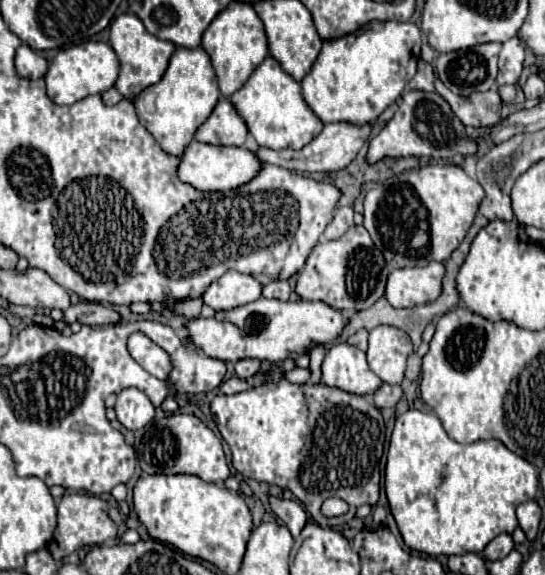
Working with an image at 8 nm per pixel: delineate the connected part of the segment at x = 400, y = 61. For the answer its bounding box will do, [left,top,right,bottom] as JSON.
[300,22,422,124]

